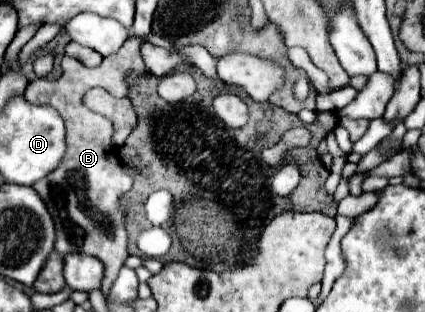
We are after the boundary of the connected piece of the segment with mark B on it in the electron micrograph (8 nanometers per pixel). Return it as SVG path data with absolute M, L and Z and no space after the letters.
M130 37L120 49L120 53L104 57L102 65L98 67L86 67L72 57L64 57L62 75L58 79L34 79L24 91L24 99L28 103L50 105L64 119L68 151L58 169L54 169L48 177L32 185L54 217L58 235L56 251L60 255L88 253L98 257L106 265L106 277L102 281L104 295L110 295L110 287L128 257L128 233L124 227L126 215L122 211L120 199L132 189L138 171L122 165L118 147L112 143L112 123L106 117L86 109L86 105L82 103L82 95L92 87L102 87L113 96L127 97L130 89L128 75L146 73L146 65L140 55L142 43L144 39Z

